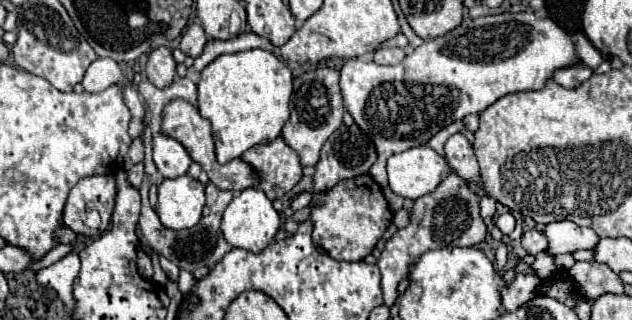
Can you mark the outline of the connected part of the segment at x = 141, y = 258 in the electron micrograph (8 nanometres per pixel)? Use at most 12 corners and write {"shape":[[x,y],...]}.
{"shape":[[138,249],[138,271],[152,279],[152,261]]}

